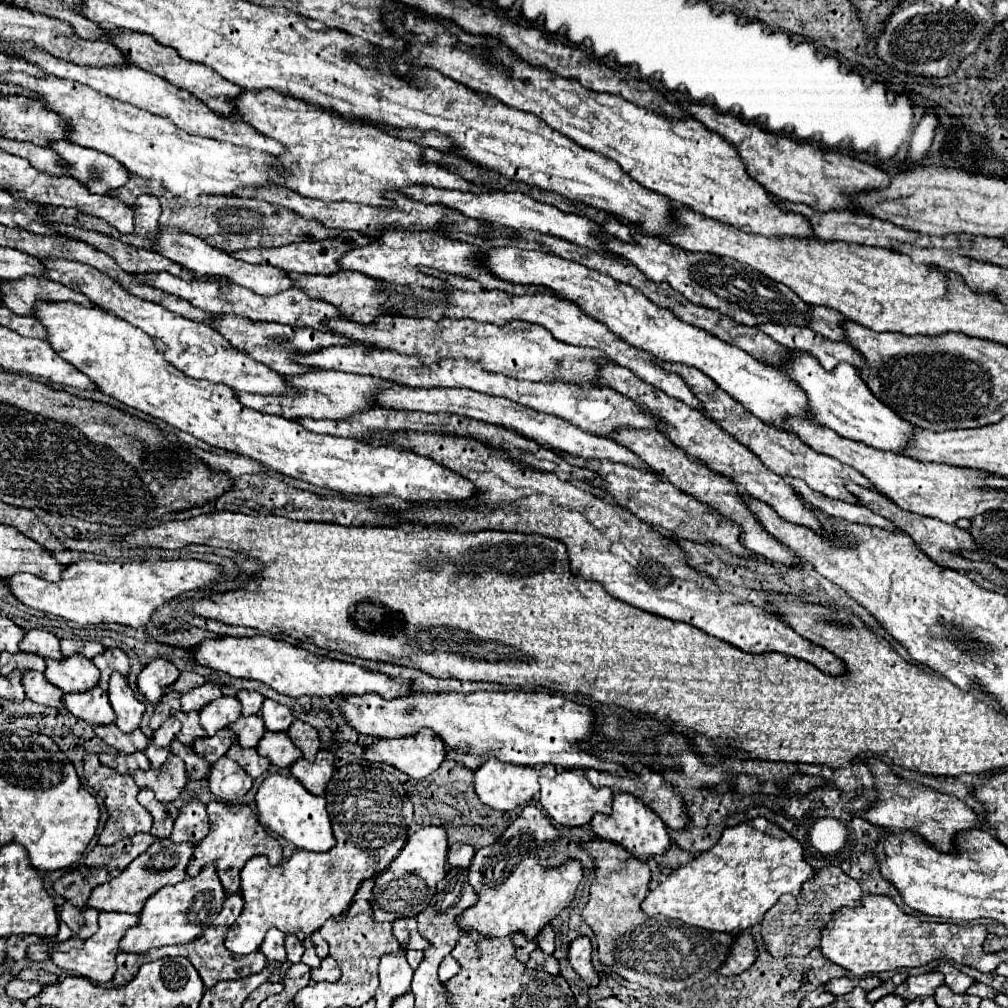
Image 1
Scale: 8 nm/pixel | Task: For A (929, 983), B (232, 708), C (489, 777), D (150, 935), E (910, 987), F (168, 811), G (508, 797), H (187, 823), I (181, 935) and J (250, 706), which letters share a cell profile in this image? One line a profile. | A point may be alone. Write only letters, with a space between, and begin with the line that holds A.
A E
B
C G
D I
F
H
J

